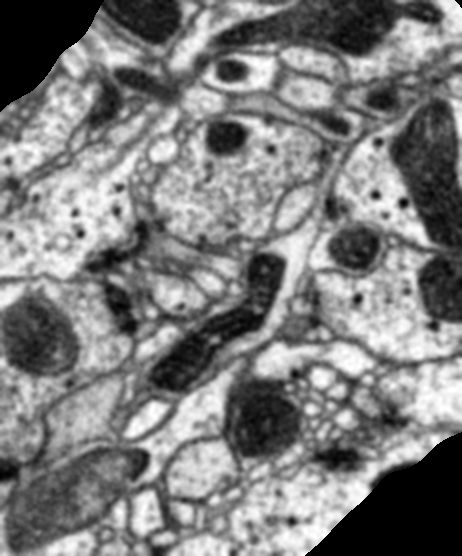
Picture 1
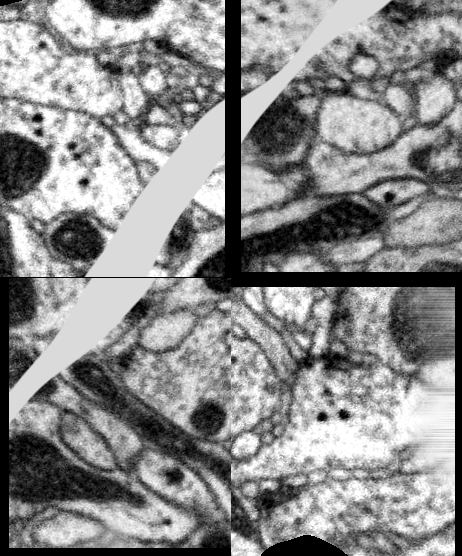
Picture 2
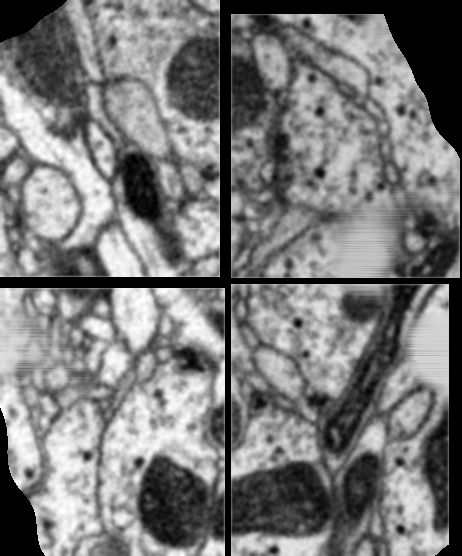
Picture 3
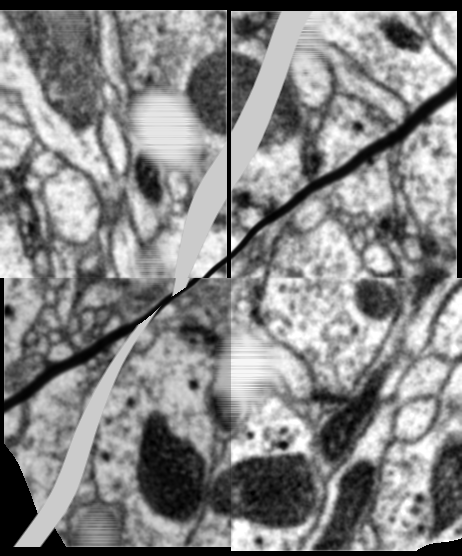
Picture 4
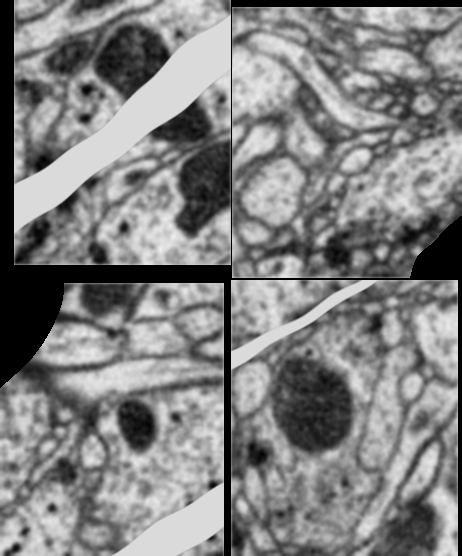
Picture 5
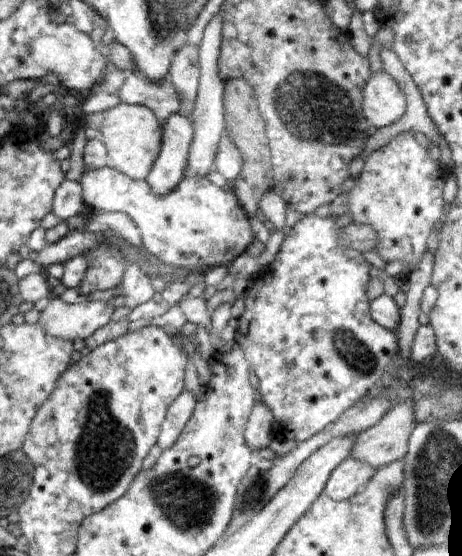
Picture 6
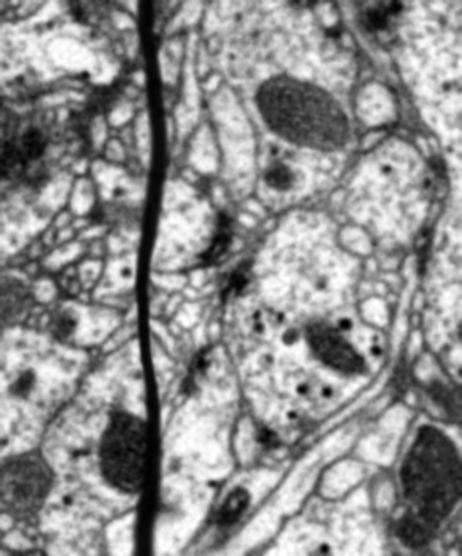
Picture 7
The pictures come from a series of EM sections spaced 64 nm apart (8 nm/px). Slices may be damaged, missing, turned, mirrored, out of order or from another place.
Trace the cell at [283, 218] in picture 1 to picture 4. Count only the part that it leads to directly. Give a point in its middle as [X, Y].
[296, 373]

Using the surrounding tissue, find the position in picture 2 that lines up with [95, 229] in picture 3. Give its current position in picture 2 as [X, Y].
[323, 168]

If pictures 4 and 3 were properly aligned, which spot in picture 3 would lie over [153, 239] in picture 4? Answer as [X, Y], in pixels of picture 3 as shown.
[145, 232]

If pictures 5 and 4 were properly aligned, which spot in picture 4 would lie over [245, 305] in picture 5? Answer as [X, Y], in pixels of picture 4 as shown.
[365, 134]

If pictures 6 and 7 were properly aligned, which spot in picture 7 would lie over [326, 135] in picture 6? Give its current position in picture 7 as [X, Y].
[311, 135]

